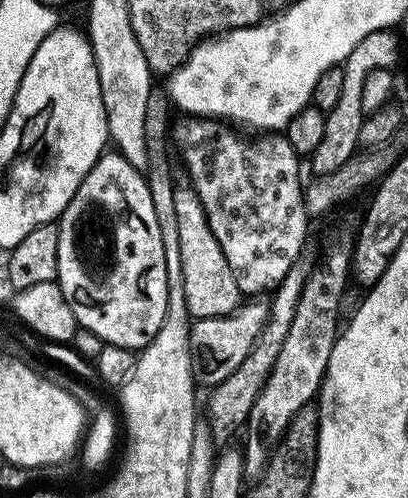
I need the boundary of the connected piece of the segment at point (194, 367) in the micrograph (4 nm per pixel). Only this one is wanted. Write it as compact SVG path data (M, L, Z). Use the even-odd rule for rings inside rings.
M247 301L231 315L218 315L195 319L189 333L191 374L200 384L214 385L225 381L229 373L240 367L258 341L258 335L268 320L268 304L263 301Z

